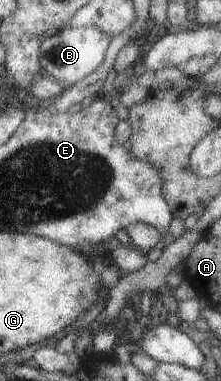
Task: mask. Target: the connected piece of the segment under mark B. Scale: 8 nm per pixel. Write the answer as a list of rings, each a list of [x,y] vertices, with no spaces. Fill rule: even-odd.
[[[95,26],[64,28],[58,34],[44,39],[38,49],[38,62],[44,74],[59,82],[63,88],[81,81],[103,61],[111,36]]]

